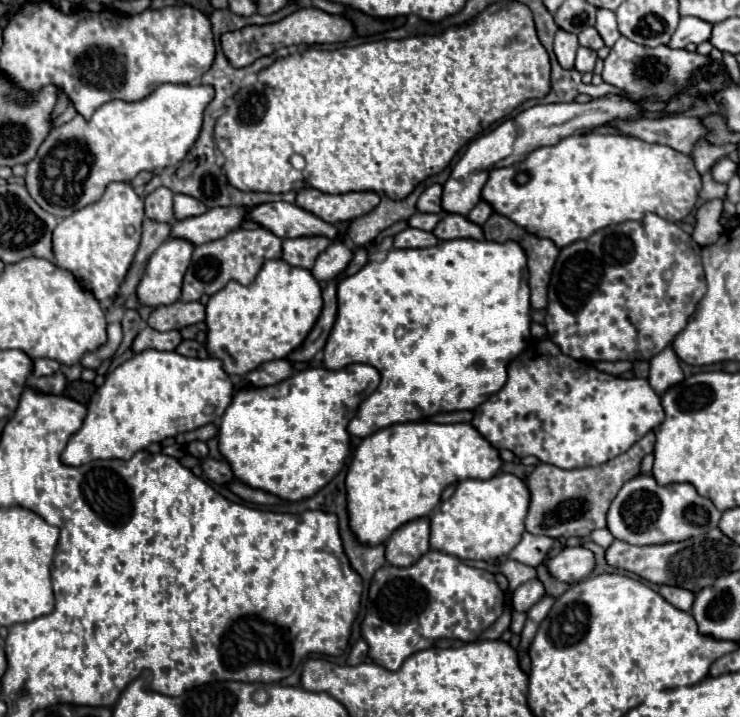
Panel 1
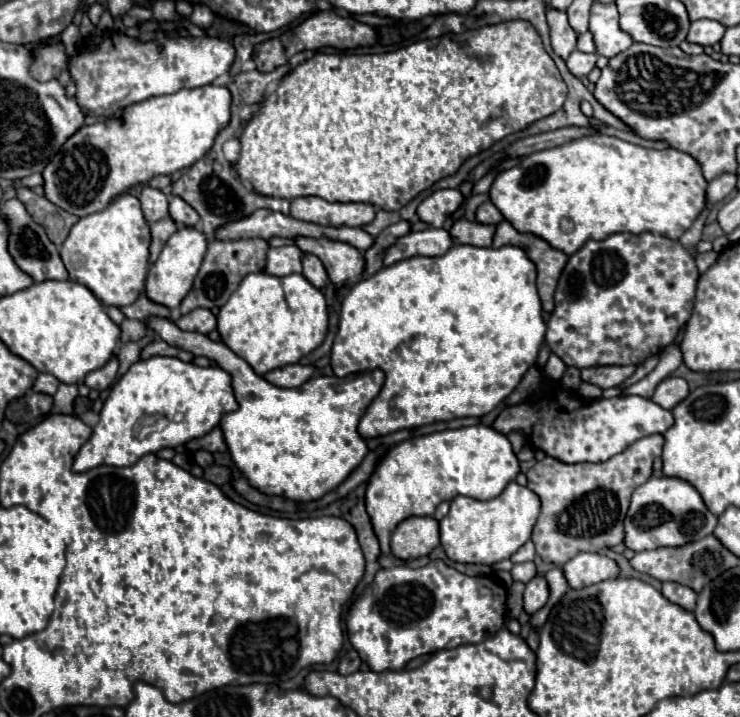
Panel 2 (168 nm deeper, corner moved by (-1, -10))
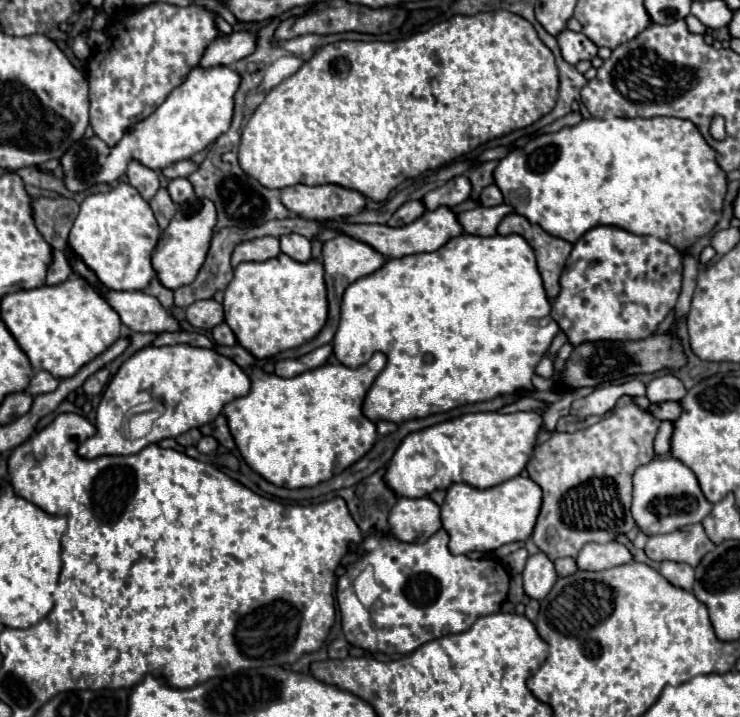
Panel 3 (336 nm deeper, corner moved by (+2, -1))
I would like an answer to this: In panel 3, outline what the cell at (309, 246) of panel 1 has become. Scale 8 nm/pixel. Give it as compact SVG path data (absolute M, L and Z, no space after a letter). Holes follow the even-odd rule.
M258 237L244 243L238 243L232 253L232 267L242 261L264 261L280 253L280 243L276 237Z

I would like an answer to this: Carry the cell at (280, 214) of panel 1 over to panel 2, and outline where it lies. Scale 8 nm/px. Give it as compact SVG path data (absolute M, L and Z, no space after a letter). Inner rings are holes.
M297 236L295 246L299 246L307 254L315 254L327 268L329 280L339 286L347 284L347 280L359 282L359 272L363 272L363 252L353 248L347 242L331 240L331 238L309 238Z

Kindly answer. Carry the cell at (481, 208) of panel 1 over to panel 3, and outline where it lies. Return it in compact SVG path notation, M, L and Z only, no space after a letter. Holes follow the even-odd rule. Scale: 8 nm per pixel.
M488 185L488 187L484 187L482 193L480 193L480 203L482 203L484 207L500 205L500 203L502 203L502 193L500 193L500 189L498 189L496 185Z

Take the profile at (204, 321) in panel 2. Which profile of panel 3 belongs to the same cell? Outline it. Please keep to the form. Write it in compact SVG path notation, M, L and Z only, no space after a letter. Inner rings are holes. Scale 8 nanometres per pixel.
M214 299L196 301L186 309L186 321L194 329L214 329L224 321L224 307Z

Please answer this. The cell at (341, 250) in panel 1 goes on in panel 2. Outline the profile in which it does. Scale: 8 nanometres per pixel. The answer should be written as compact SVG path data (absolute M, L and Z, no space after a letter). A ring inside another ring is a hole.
M305 254L303 256L303 276L315 286L315 288L323 288L329 284L329 274L323 266L323 262L313 256L313 254Z

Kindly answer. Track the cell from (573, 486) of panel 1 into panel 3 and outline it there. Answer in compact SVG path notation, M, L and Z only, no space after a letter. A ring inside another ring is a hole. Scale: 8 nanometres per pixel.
M622 395L612 407L610 417L600 419L598 423L576 433L556 431L546 443L536 447L534 457L530 459L526 469L530 473L530 479L536 481L544 491L544 503L532 533L532 539L540 547L540 551L544 551L550 559L576 557L586 543L614 541L618 535L626 535L636 525L630 513L632 475L640 465L646 465L656 457L652 443L658 427L660 421L650 411L640 409L630 395Z

